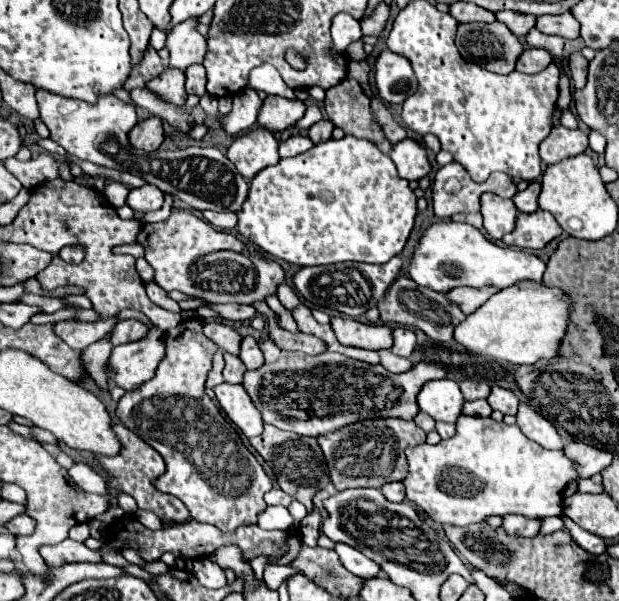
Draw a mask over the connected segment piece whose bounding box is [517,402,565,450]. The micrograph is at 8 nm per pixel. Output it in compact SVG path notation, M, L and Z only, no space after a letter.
M519 404L519 412L517 412L517 426L521 428L521 432L541 444L543 448L549 448L549 450L563 450L565 448L565 442L563 438L559 436L559 432L553 428L553 424L549 424L549 420L545 420L541 414L533 412L527 404Z

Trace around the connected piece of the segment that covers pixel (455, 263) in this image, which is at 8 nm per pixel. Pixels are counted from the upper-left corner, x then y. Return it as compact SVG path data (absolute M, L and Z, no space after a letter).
M437 222L425 230L419 240L419 248L413 254L409 276L419 286L427 286L435 292L445 292L457 286L483 288L495 286L497 290L519 280L541 282L545 272L545 262L535 254L515 250L509 246L497 246L487 240L477 228L465 222Z

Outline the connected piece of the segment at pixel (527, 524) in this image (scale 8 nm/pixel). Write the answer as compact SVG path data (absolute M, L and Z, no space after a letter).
M507 514L501 518L501 528L509 534L509 536L523 536L523 538L533 538L539 532L539 520L529 520L525 516L517 516L517 514Z

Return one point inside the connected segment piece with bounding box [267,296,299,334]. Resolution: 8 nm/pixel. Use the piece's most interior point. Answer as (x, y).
(286, 320)

